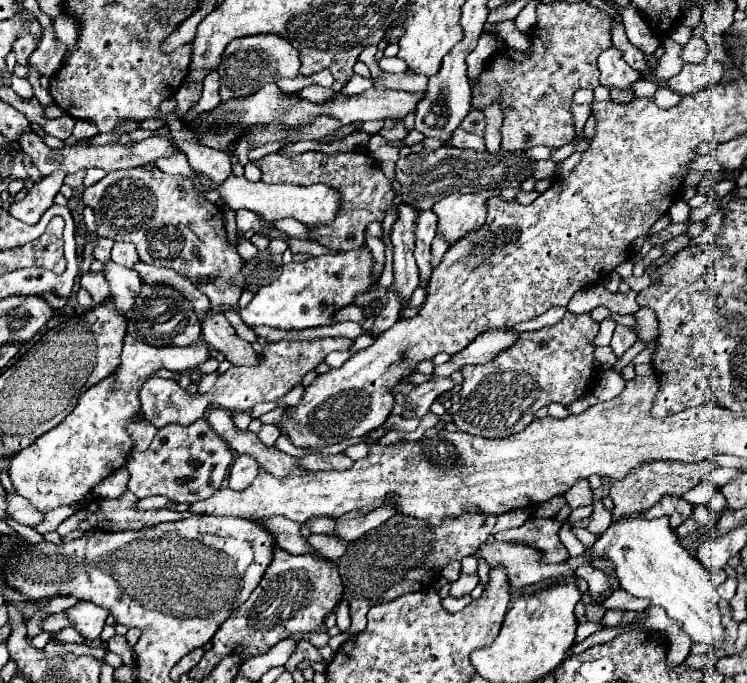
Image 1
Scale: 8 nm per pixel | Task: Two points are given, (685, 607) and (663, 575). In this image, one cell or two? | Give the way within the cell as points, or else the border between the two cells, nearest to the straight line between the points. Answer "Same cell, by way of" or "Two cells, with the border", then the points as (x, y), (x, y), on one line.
Same cell, by way of (674, 590)

